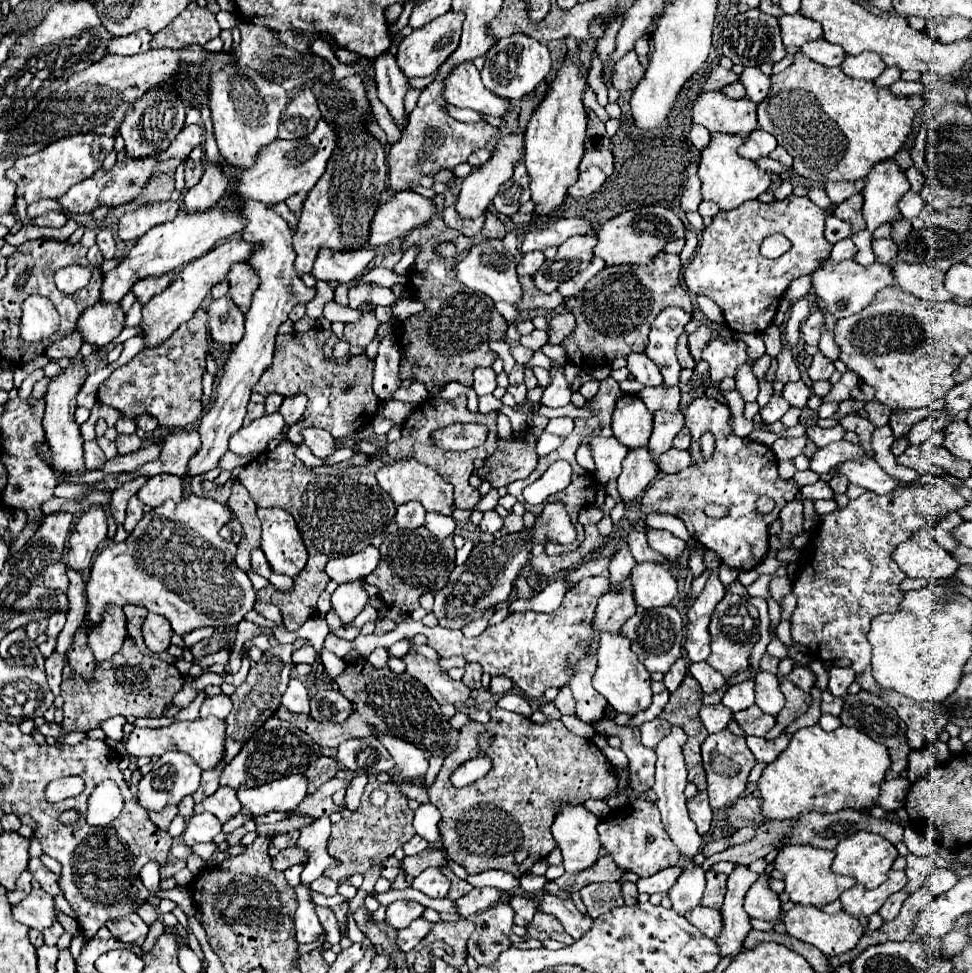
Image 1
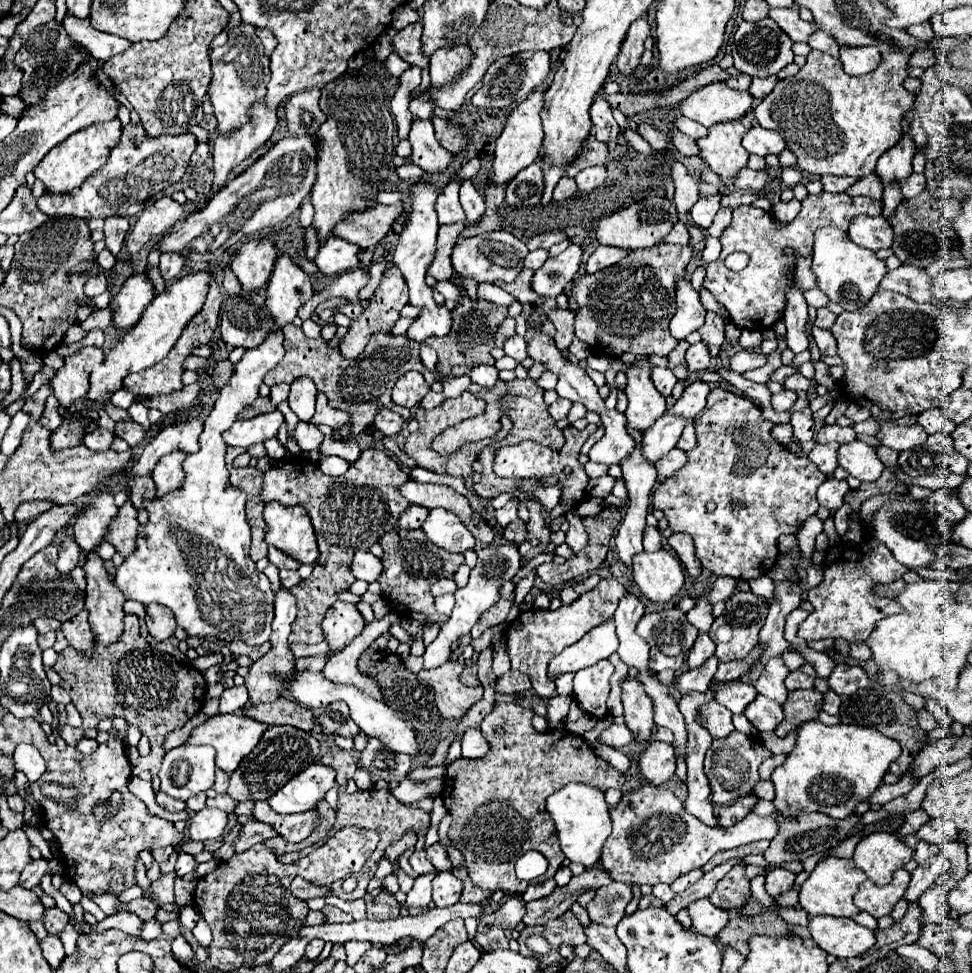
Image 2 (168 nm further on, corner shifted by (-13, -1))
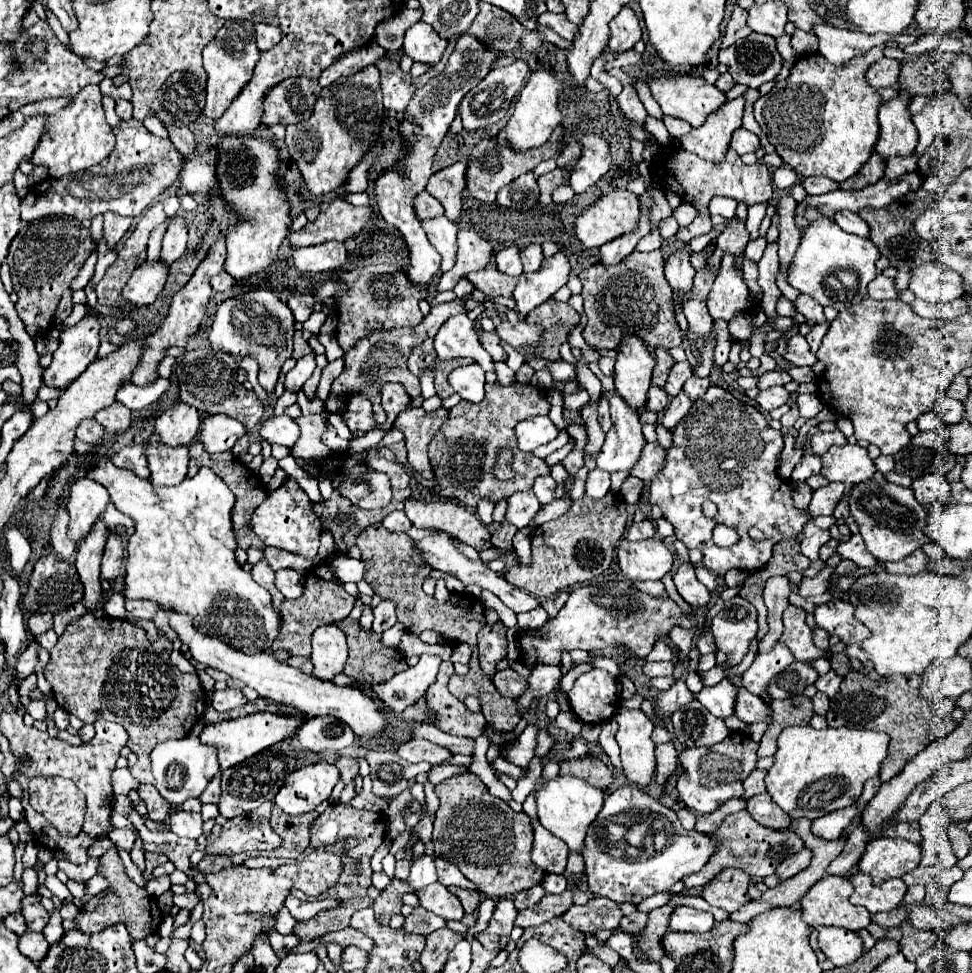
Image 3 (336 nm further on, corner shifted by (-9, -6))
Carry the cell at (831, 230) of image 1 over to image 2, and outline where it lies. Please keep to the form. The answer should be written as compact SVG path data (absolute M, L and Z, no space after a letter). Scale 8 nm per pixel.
M858 217L852 221L848 235L856 245L866 249L890 249L892 247L892 227L884 217Z

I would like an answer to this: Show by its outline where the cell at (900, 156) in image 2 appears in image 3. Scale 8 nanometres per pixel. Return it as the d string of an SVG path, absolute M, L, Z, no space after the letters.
M898 88L898 94L882 102L878 110L878 124L880 124L880 134L876 142L876 150L880 156L890 158L890 156L906 156L912 154L916 144L918 144L918 130L910 120L910 106L912 96L906 90Z

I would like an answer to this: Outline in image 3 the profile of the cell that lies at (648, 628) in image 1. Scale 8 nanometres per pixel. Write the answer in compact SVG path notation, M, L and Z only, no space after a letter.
M646 662L642 666L642 672L648 678L656 678L656 676L672 676L674 672L674 662Z

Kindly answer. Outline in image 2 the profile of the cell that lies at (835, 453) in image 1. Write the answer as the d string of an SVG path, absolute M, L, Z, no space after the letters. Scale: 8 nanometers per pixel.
M826 443L826 445L816 445L816 449L812 453L808 453L808 459L812 463L818 465L818 469L830 477L834 473L834 469L838 467L838 459L836 453L840 449L840 443Z

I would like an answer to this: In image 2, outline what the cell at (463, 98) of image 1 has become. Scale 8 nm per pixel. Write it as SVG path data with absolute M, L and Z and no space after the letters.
M458 45L454 49L440 49L430 57L430 77L434 87L444 87L456 81L472 63L472 51L468 45Z

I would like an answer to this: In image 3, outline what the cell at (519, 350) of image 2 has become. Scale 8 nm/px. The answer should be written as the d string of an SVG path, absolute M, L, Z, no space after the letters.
M482 332L478 338L480 338L482 348L484 348L494 360L506 360L506 352L504 352L504 348L500 346L500 338L498 338L496 332Z

